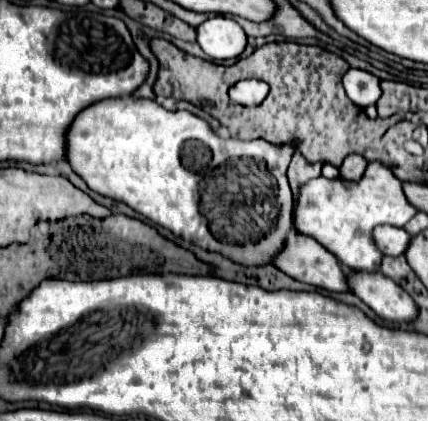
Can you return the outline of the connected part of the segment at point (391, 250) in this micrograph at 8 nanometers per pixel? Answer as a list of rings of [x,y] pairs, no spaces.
[[[383,225],[383,227],[375,227],[375,245],[379,245],[379,251],[383,255],[403,255],[407,245],[409,245],[411,235],[405,229],[399,227],[391,227],[391,225]]]

